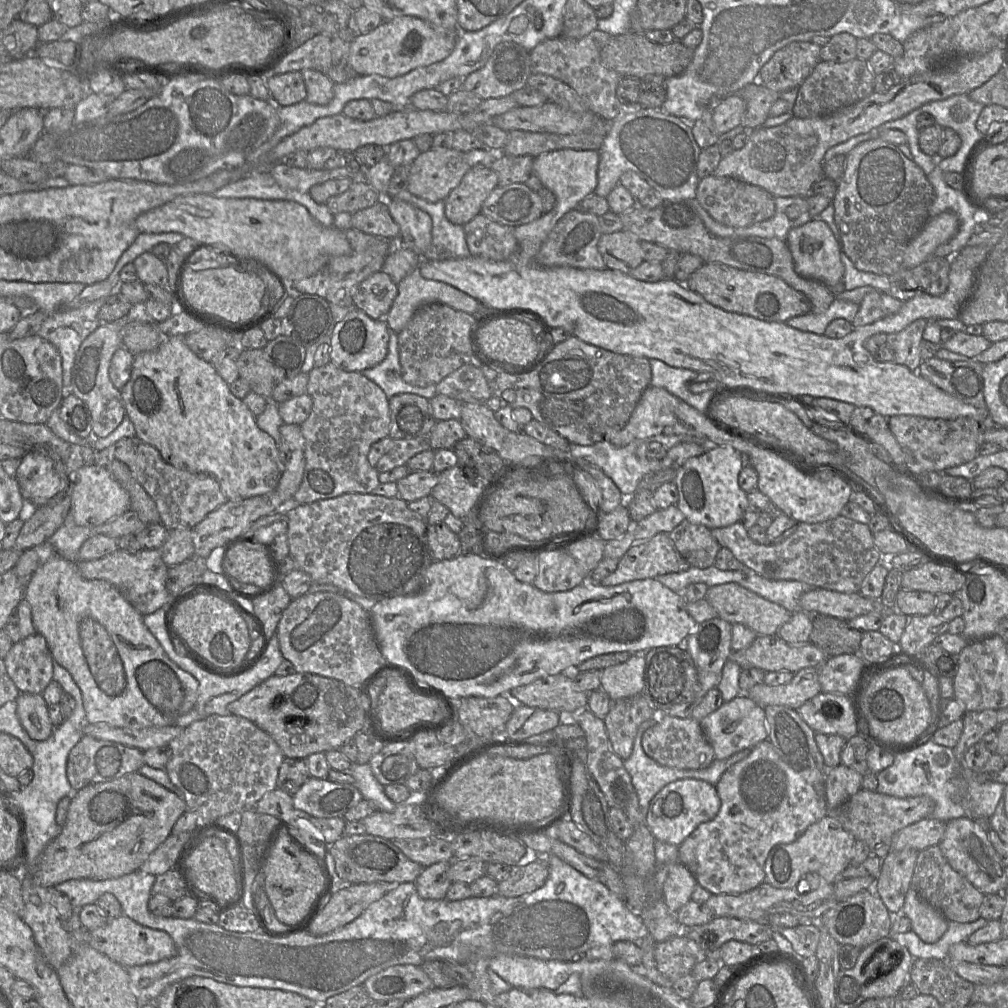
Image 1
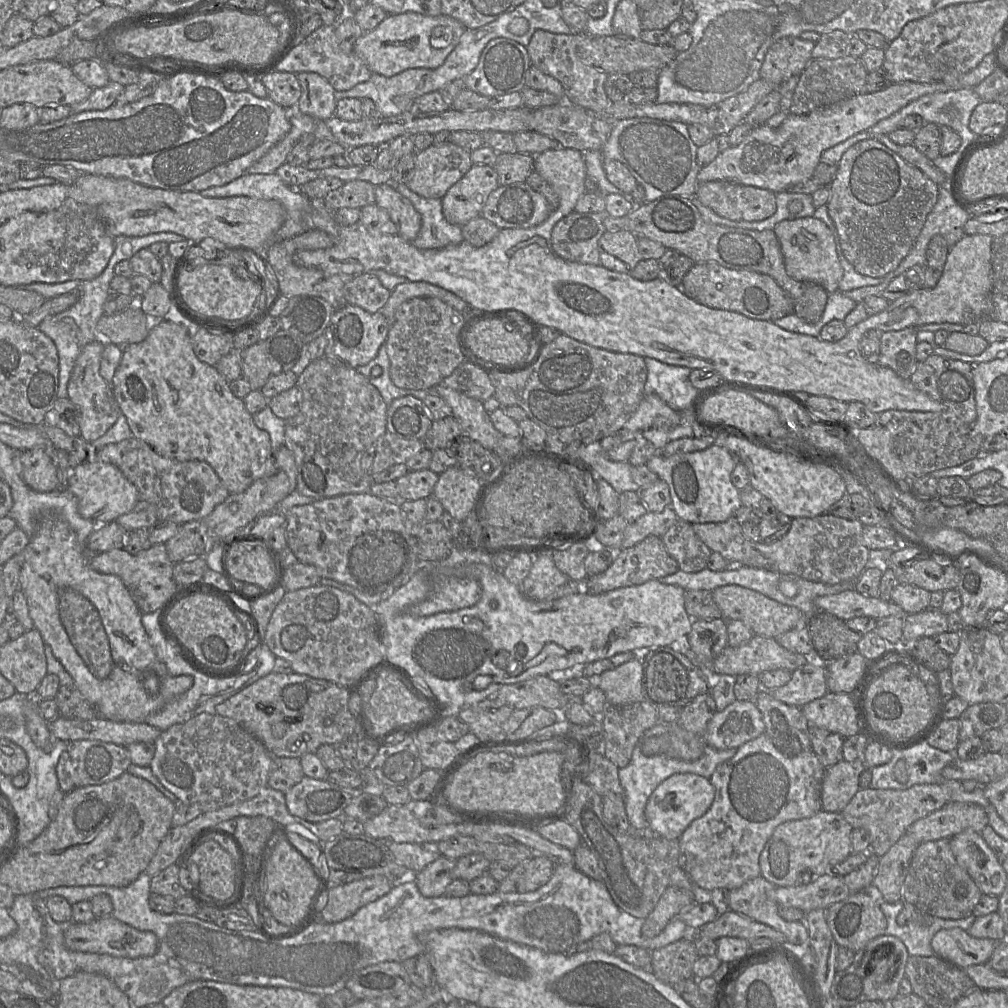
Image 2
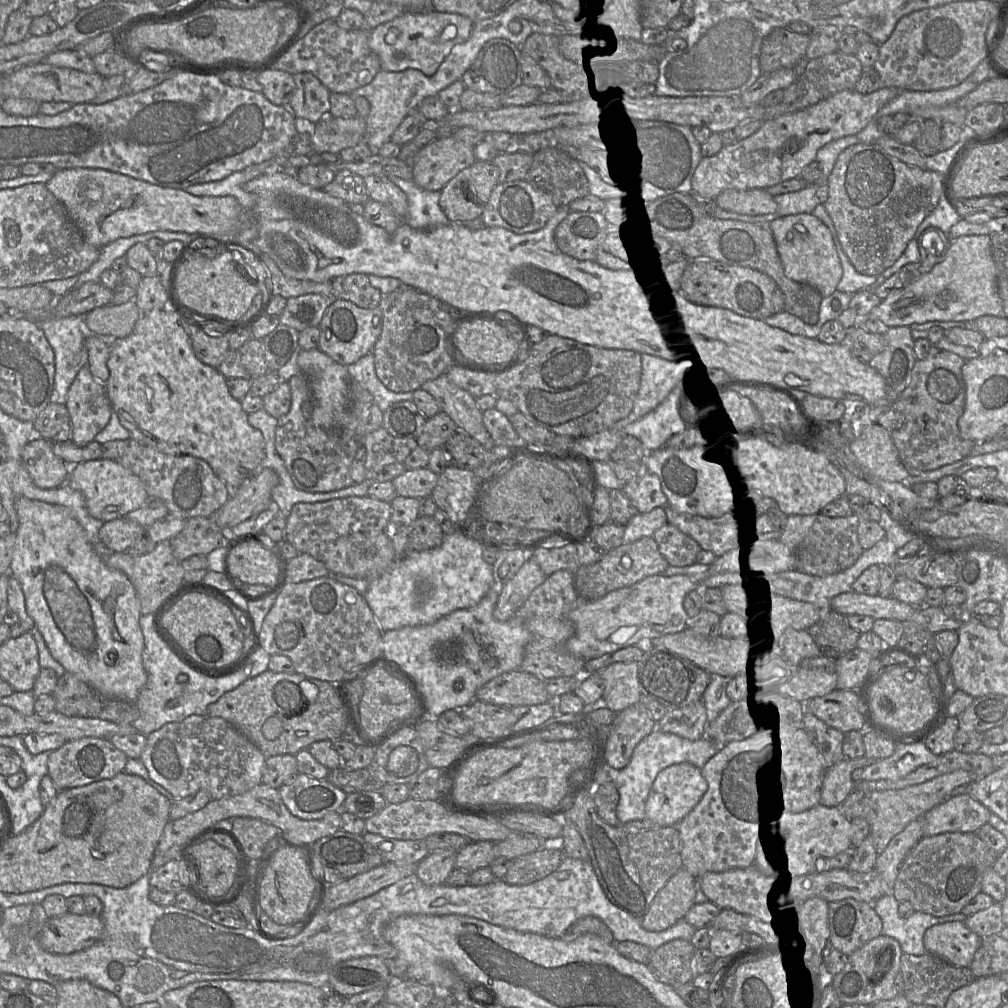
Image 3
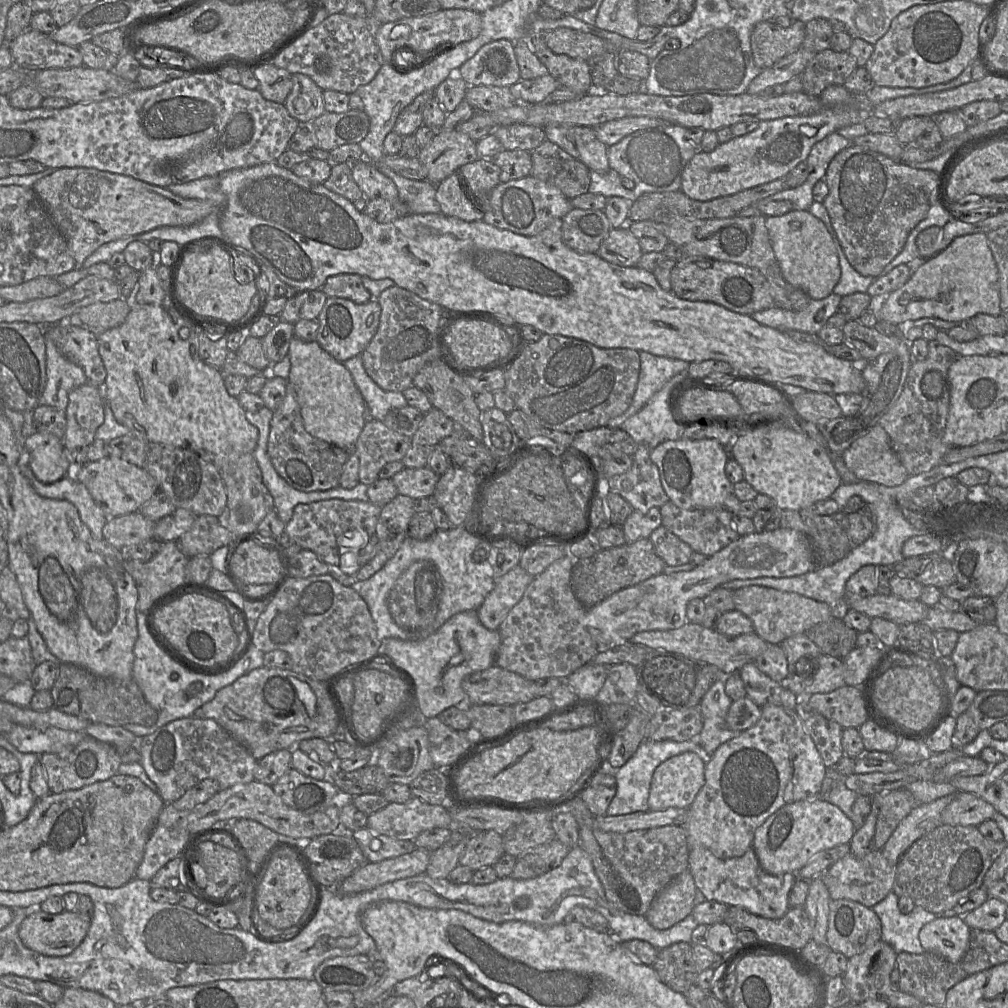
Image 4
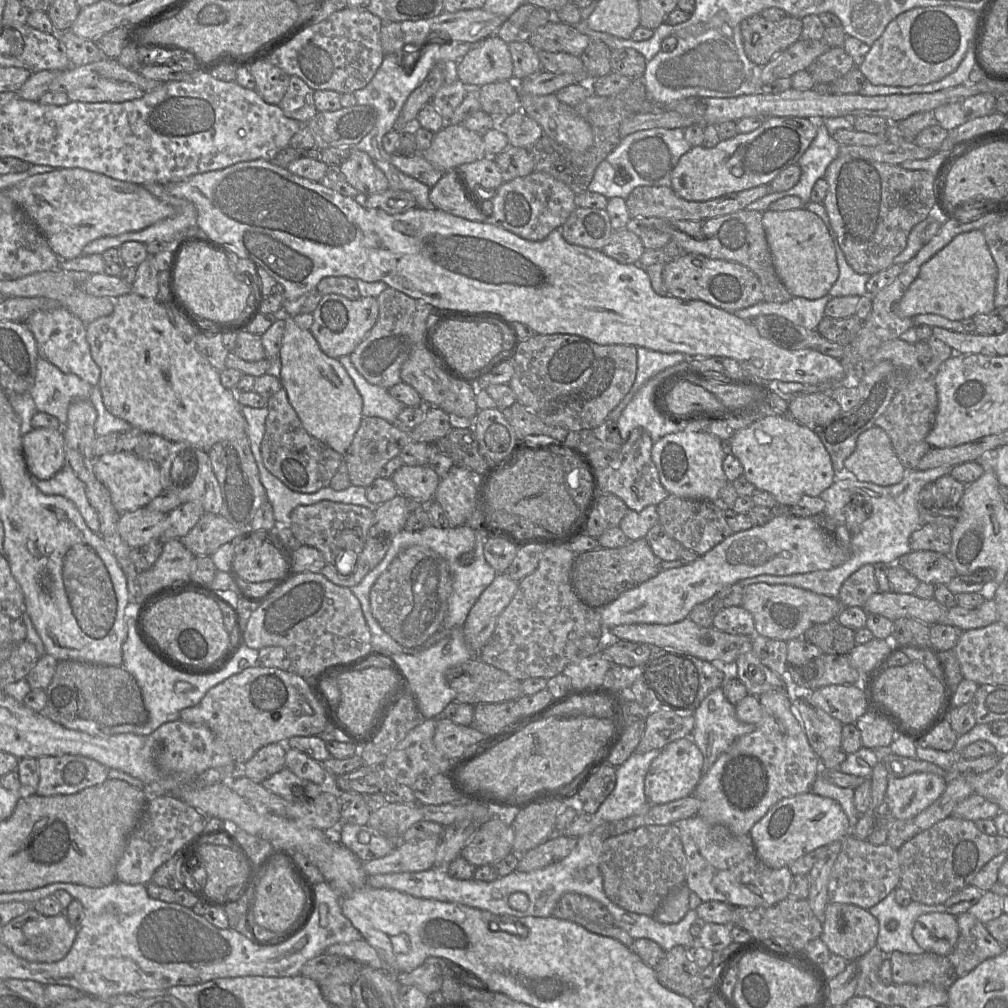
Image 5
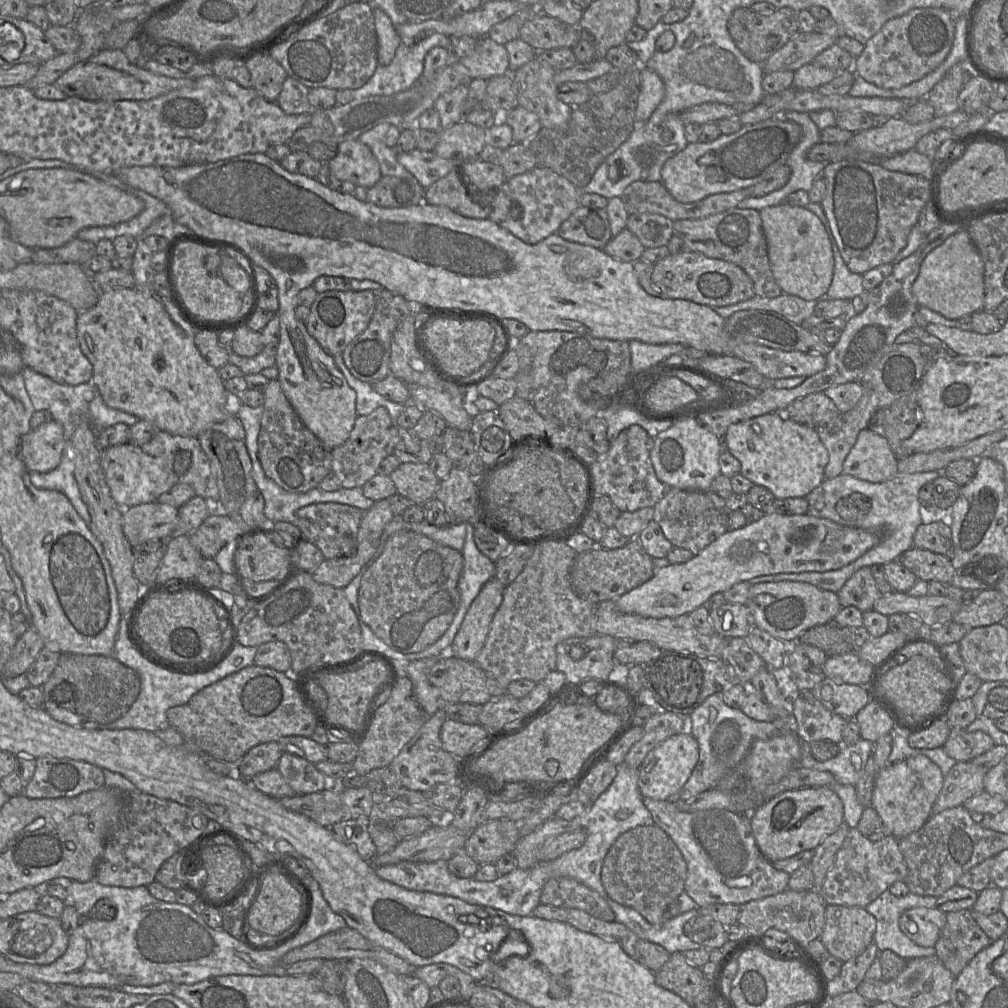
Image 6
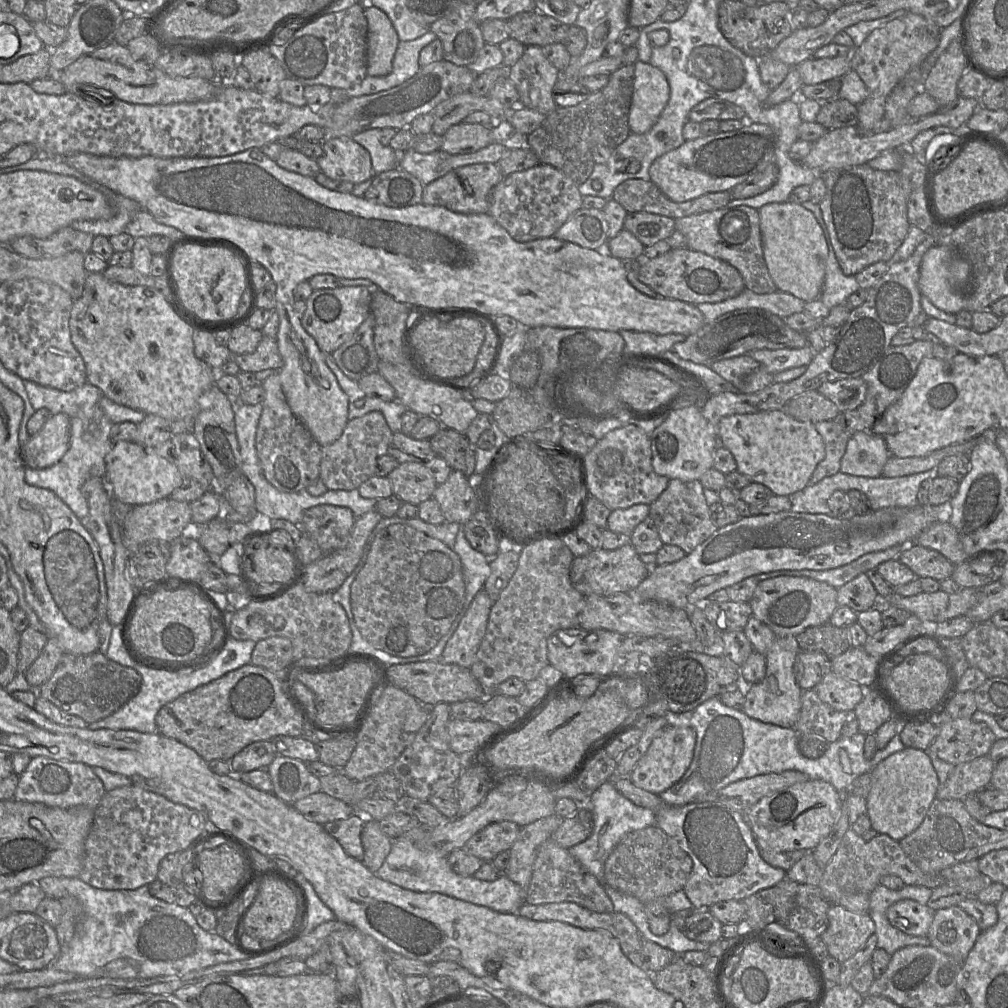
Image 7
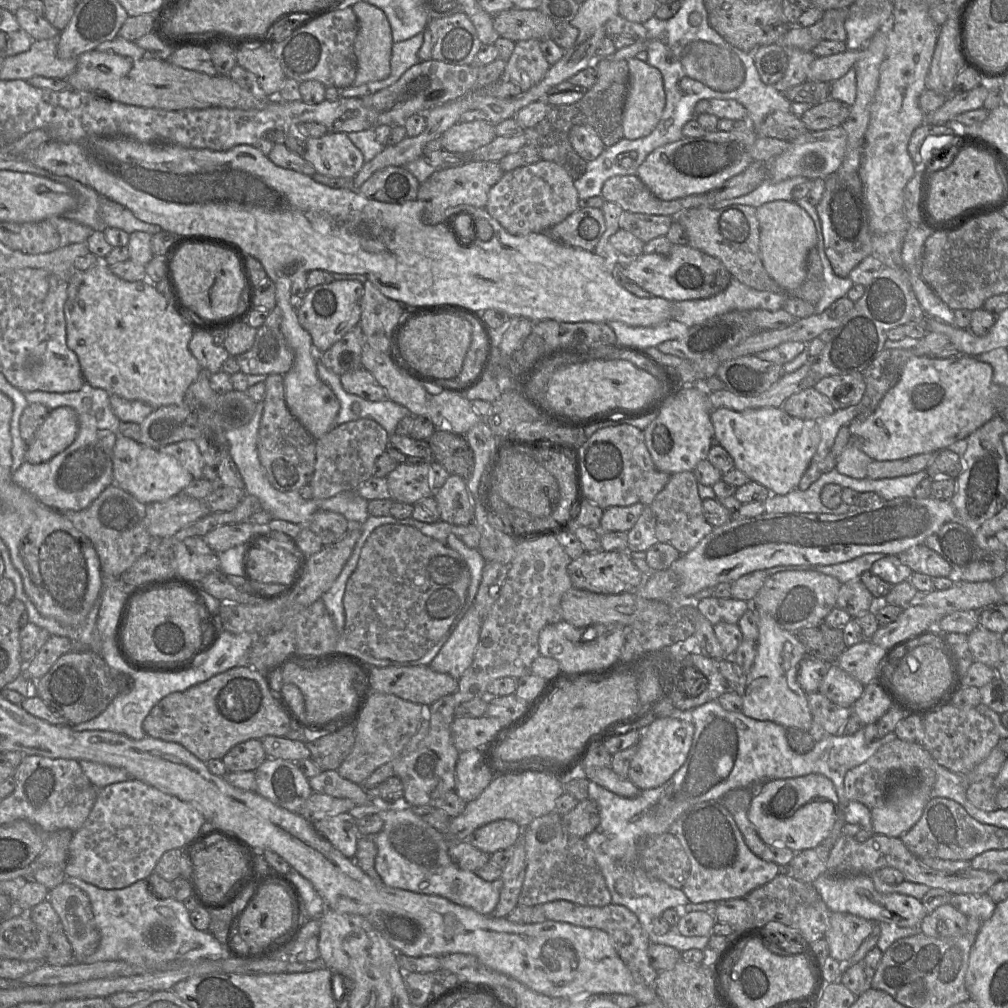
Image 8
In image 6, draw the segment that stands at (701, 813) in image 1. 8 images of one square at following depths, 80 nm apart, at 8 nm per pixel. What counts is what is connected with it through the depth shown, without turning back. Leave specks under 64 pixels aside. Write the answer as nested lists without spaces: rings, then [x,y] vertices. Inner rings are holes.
[[[679,733],[651,750],[639,770],[638,786],[643,797],[654,800],[673,800],[688,781],[699,759],[699,746],[691,733]]]

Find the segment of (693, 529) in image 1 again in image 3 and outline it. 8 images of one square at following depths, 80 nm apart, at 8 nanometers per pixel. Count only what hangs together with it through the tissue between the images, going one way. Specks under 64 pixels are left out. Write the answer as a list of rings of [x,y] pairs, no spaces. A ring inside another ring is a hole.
[[[669,523],[659,528],[653,534],[653,539],[657,542],[660,553],[673,567],[696,563],[696,556],[702,550],[693,538]]]

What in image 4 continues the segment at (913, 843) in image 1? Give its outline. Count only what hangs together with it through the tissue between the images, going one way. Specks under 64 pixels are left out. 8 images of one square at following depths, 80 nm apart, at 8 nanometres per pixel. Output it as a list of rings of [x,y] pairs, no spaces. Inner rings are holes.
[[[965,791],[955,794],[952,802],[941,814],[941,824],[952,826],[978,826],[991,820],[996,809],[982,798]]]

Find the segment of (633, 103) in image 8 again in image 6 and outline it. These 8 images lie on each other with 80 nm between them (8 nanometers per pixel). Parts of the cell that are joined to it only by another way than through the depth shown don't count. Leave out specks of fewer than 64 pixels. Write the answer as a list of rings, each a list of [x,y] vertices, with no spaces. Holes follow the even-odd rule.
[[[645,66],[641,68],[641,89],[635,111],[635,121],[645,123],[665,96],[665,85],[658,74]]]

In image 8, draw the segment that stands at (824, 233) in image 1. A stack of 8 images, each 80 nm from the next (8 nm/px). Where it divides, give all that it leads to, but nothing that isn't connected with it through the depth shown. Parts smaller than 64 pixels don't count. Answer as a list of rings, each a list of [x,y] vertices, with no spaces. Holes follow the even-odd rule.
[[[783,200],[772,201],[758,207],[757,218],[760,228],[760,256],[763,267],[786,294],[792,295],[806,278],[809,251],[816,248],[818,238],[814,222],[808,213],[796,202]]]

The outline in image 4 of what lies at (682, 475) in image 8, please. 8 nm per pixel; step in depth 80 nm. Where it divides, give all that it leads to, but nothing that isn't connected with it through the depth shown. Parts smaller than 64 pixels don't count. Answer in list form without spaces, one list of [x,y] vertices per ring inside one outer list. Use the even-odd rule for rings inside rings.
[[[671,500],[660,507],[662,526],[687,543],[695,552],[710,557],[736,541],[740,535],[732,523],[732,513],[723,508],[683,509]]]

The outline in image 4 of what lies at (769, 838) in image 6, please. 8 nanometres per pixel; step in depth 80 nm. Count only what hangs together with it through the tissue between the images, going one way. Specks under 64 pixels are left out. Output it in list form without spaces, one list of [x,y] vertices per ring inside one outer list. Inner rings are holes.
[[[815,797],[786,804],[770,815],[756,829],[753,849],[767,873],[797,874],[815,854],[838,845],[850,844],[854,832],[852,821],[838,806]]]

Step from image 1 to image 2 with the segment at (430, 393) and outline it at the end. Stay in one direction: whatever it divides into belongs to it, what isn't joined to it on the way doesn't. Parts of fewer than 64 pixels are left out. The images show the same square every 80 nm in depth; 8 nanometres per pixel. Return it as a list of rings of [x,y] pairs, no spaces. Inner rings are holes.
[[[385,344],[372,361],[356,370],[378,389],[387,405],[404,396],[413,396],[423,401],[432,392],[432,390],[409,390],[395,386],[390,377],[390,360]]]

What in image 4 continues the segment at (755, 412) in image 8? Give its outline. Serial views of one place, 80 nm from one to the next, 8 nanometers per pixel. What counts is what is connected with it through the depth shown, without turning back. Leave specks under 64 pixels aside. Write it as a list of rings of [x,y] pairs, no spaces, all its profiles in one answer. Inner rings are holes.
[[[789,426],[738,432],[727,450],[743,468],[745,480],[758,493],[773,498],[780,509],[805,510],[817,501],[831,498],[842,484],[825,449]]]

